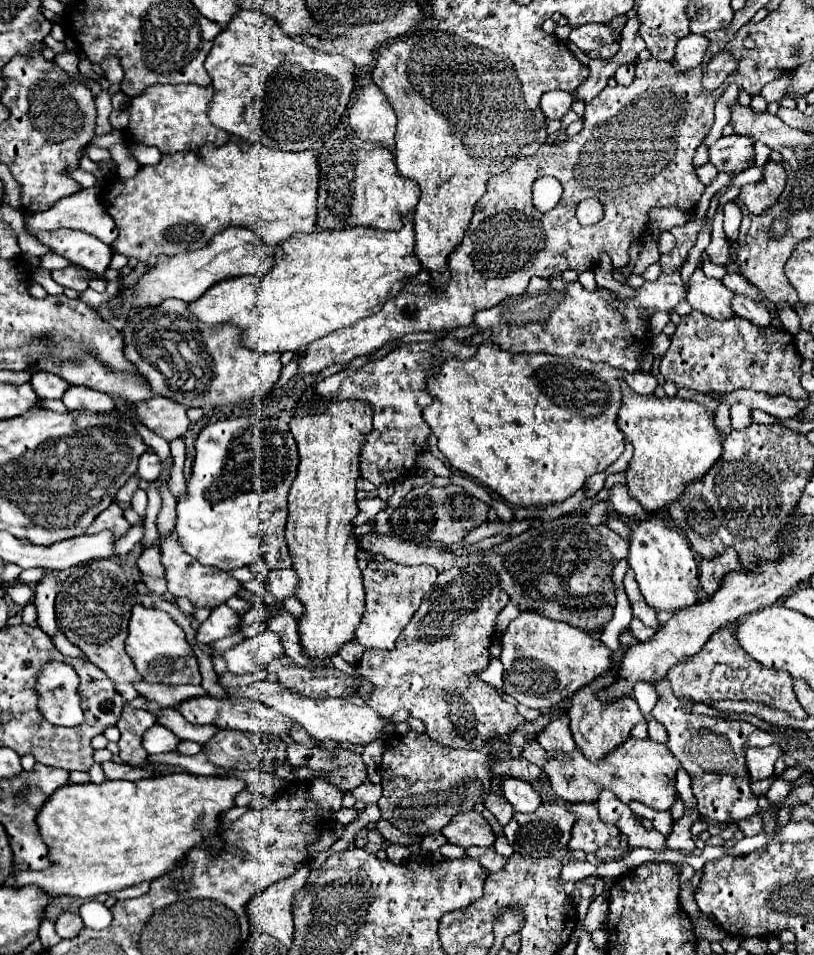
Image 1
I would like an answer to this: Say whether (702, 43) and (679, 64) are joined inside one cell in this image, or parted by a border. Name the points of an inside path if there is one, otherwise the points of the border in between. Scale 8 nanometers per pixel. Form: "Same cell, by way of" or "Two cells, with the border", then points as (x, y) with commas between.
Same cell, by way of (683, 63)

